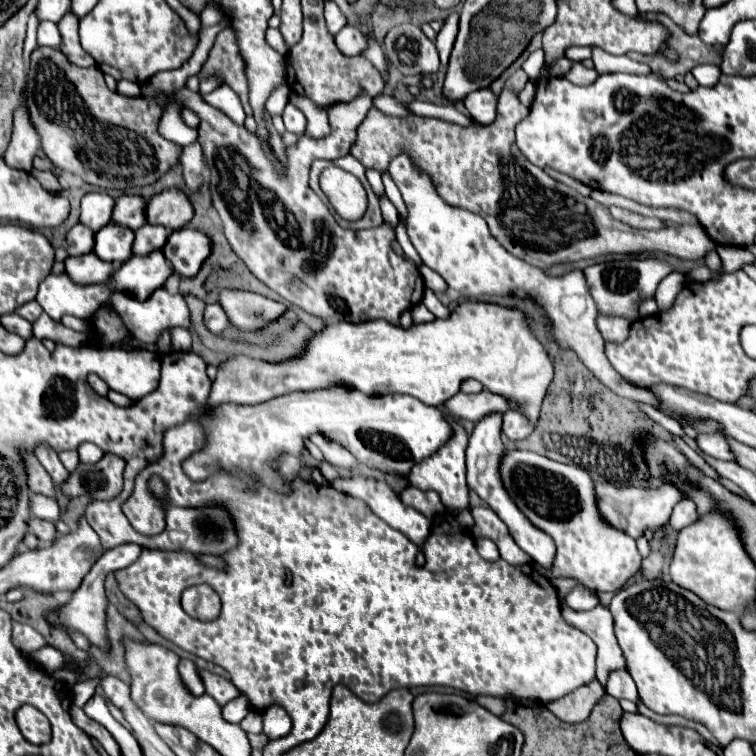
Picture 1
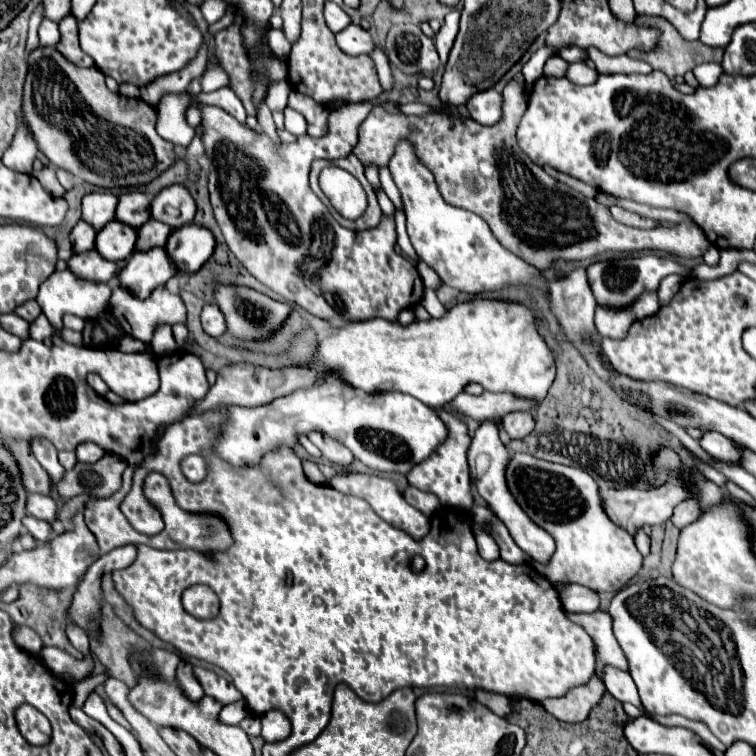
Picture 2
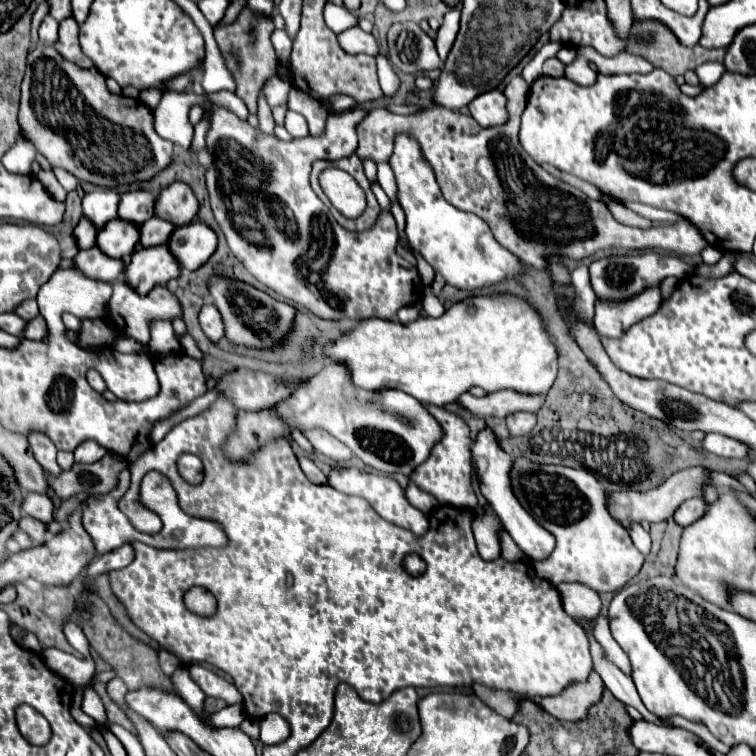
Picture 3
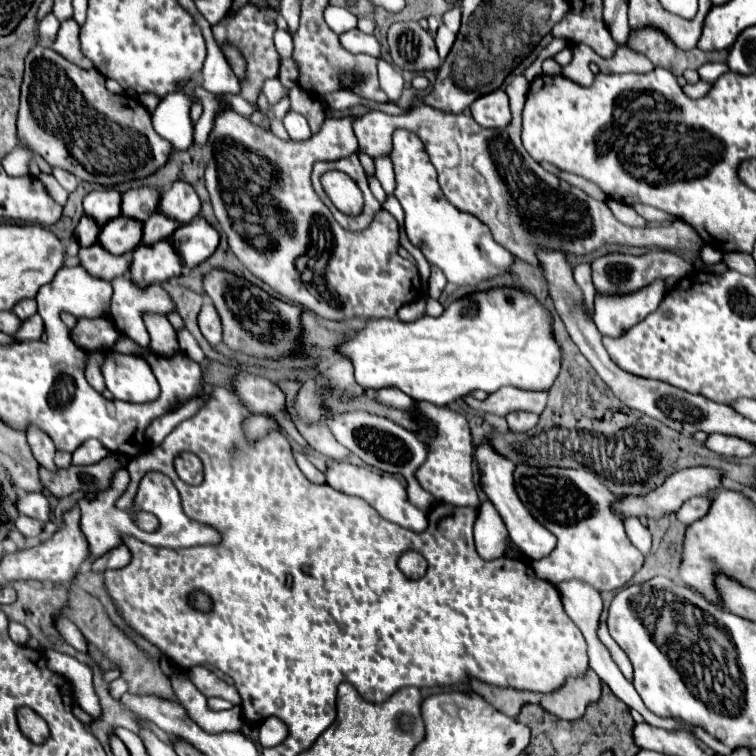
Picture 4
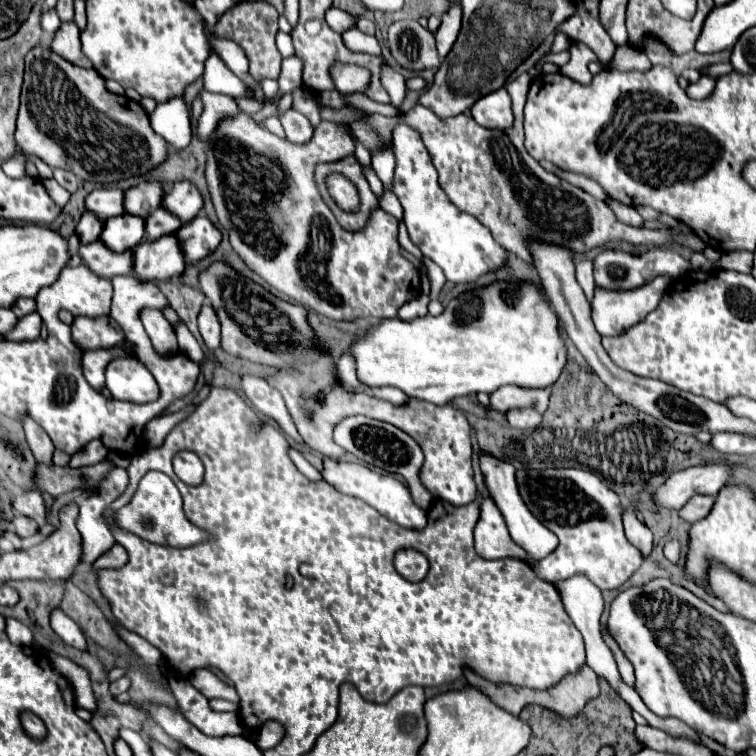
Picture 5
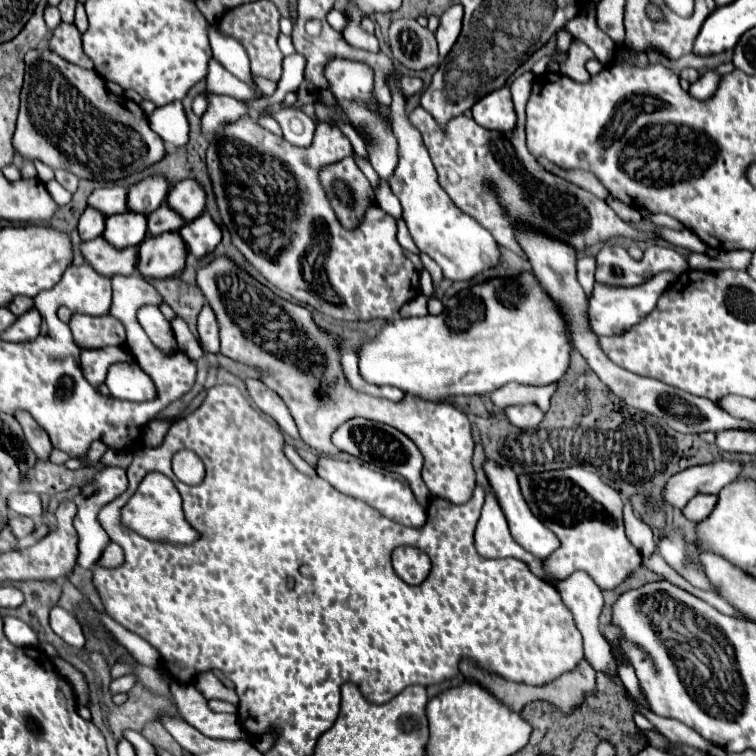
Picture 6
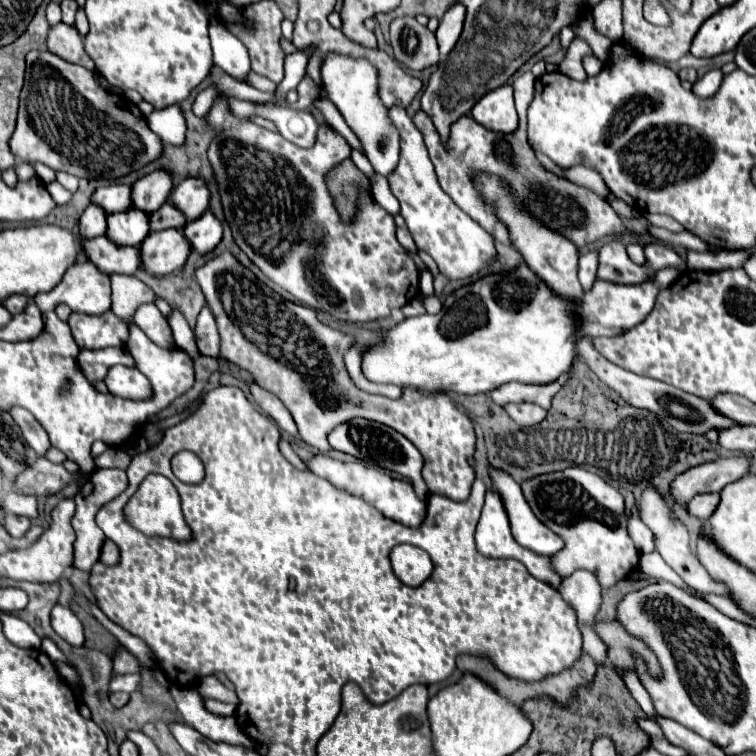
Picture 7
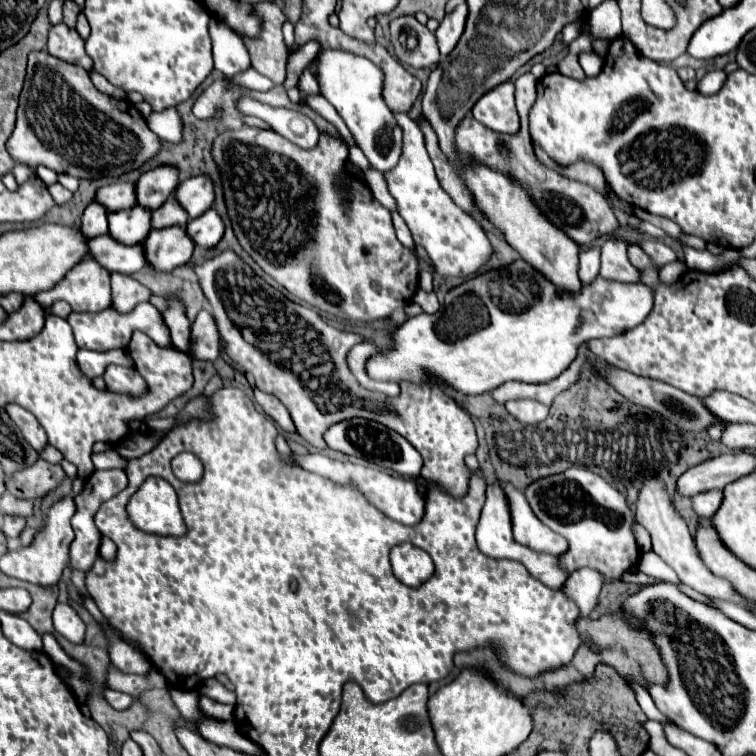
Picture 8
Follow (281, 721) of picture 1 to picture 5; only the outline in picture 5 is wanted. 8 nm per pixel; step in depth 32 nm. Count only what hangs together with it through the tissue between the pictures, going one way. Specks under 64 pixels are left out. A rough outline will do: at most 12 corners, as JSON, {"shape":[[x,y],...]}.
{"shape":[[268,720],[258,732],[260,750],[284,738],[284,726]]}

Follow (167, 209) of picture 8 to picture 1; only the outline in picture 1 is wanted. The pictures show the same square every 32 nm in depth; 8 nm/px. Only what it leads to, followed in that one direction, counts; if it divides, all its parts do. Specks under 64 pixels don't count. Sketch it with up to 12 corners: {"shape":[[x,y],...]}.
{"shape":[[144,224],[134,232],[132,254],[164,248],[168,228]]}

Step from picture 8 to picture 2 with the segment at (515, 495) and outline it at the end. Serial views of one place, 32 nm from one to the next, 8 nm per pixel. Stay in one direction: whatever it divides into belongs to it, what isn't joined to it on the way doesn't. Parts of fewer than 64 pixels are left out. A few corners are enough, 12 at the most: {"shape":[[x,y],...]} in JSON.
{"shape":[[500,420],[472,436],[470,482],[514,542],[548,564],[554,540],[516,504],[504,480]]}

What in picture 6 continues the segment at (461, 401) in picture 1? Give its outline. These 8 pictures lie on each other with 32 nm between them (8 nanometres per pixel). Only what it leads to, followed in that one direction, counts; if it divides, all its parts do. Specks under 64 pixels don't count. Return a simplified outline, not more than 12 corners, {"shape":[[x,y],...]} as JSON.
{"shape":[[506,384],[492,392],[498,410],[536,404],[548,410],[552,386]]}

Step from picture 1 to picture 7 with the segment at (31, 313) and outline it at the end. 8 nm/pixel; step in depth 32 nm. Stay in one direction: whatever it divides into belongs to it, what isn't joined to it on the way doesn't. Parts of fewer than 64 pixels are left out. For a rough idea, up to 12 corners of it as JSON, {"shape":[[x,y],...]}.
{"shape":[[10,296],[4,302],[14,314],[24,312],[30,304],[26,296]]}

